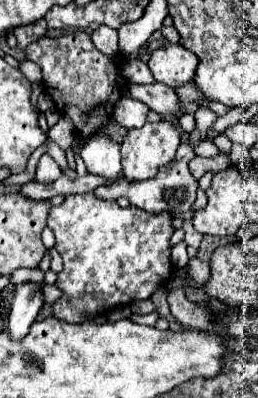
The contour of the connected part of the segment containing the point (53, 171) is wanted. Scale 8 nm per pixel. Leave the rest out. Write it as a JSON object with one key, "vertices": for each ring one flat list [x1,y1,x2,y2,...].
{"vertices":[[44,154,44,156,40,158,40,162,38,162,38,166,36,166,36,176,34,176,34,180,36,180,36,182,54,182,54,180,60,178,60,176,62,176,62,172,60,172,58,164,56,164,48,154]]}

